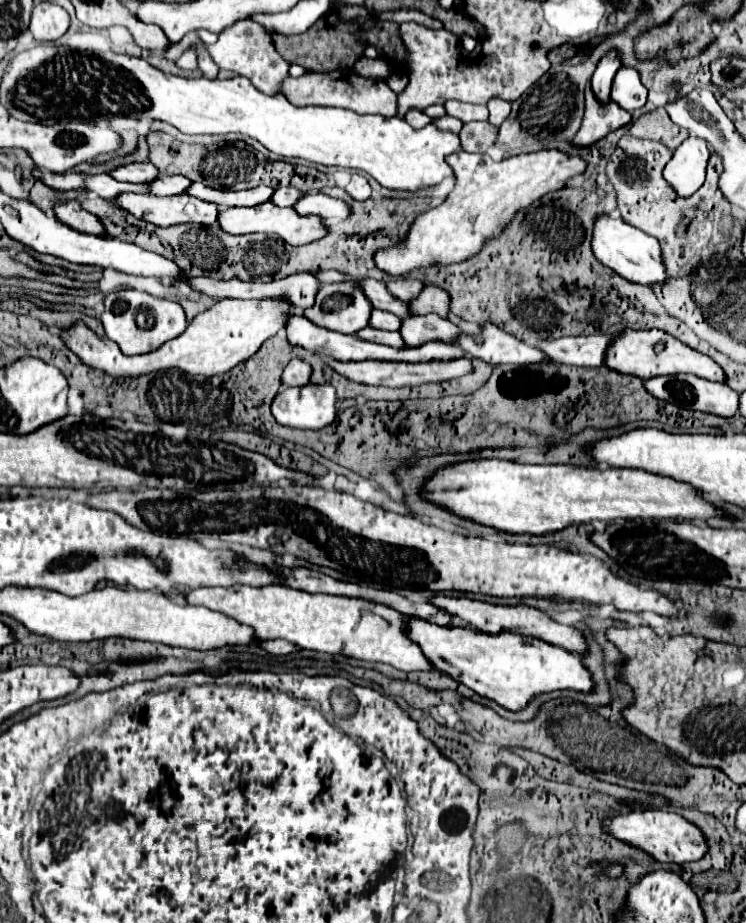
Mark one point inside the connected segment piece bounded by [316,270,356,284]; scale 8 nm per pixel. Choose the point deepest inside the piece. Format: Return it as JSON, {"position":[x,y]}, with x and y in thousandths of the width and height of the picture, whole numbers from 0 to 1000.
{"position":[436,300]}

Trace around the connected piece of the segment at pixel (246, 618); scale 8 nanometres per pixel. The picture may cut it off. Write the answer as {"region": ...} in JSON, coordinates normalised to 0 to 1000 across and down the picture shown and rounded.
{"region":[[[381,633],[375,635],[306,635],[306,637],[263,637],[249,644],[249,652],[257,657],[273,657],[282,661],[290,661],[295,665],[306,665],[306,670],[316,670],[316,674],[327,674],[330,678],[338,678],[343,683],[343,691],[359,693],[359,691],[375,691],[383,696],[391,696],[402,702],[440,706],[440,709],[464,709],[483,715],[496,717],[515,717],[534,726],[552,728],[552,726],[579,726],[576,717],[566,709],[563,700],[544,691],[542,687],[542,665],[499,652],[488,648],[461,648],[461,646],[445,646],[445,644],[413,644],[408,639],[394,639]]]}

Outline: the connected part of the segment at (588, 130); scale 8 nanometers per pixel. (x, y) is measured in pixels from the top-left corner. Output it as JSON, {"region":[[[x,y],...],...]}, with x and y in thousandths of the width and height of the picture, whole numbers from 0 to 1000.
{"region":[[[788,106],[783,132],[780,132],[775,145],[769,147],[767,156],[786,160],[786,158],[802,154],[804,150],[810,150],[812,145],[839,137],[845,130],[847,130],[845,121],[834,119],[823,111],[810,115],[810,113],[802,113],[796,106]]]}

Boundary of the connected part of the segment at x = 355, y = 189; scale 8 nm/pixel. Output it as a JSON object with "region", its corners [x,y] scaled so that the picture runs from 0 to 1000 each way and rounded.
{"region":[[[472,189],[472,195],[466,197],[464,208],[466,208],[475,217],[491,217],[491,215],[496,215],[499,204],[496,204],[496,199],[493,199],[493,195],[491,195],[488,191]]]}

